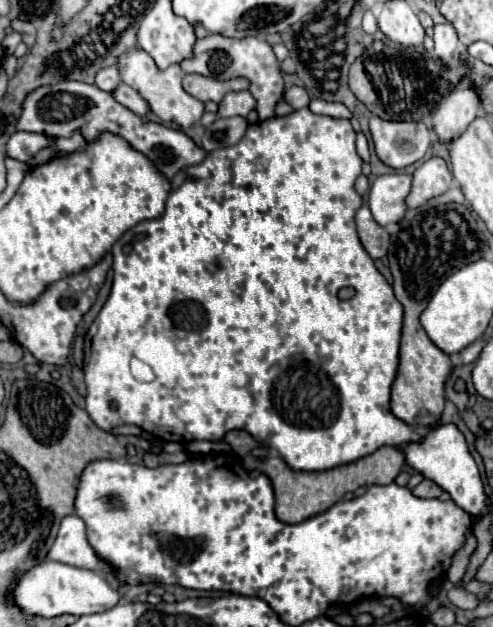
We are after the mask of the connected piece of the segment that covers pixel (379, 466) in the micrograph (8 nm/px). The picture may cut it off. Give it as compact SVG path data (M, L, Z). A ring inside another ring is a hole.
M379 447L375 453L361 457L359 461L339 465L327 471L293 471L281 457L269 457L263 465L267 465L265 473L269 475L275 491L275 515L283 523L299 523L317 513L327 511L333 503L343 499L345 493L355 491L363 485L387 485L393 483L405 463L405 455L397 447Z

